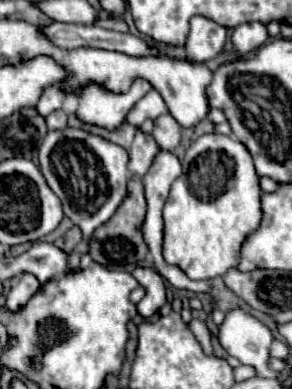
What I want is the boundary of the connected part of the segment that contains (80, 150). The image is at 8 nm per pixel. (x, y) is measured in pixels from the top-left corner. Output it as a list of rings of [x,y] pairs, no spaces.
[[[64,128],[50,130],[46,134],[38,156],[40,170],[52,192],[60,198],[64,214],[76,226],[80,226],[84,238],[90,238],[90,234],[114,214],[126,196],[126,184],[130,176],[128,152],[96,134],[88,134],[82,128]]]

